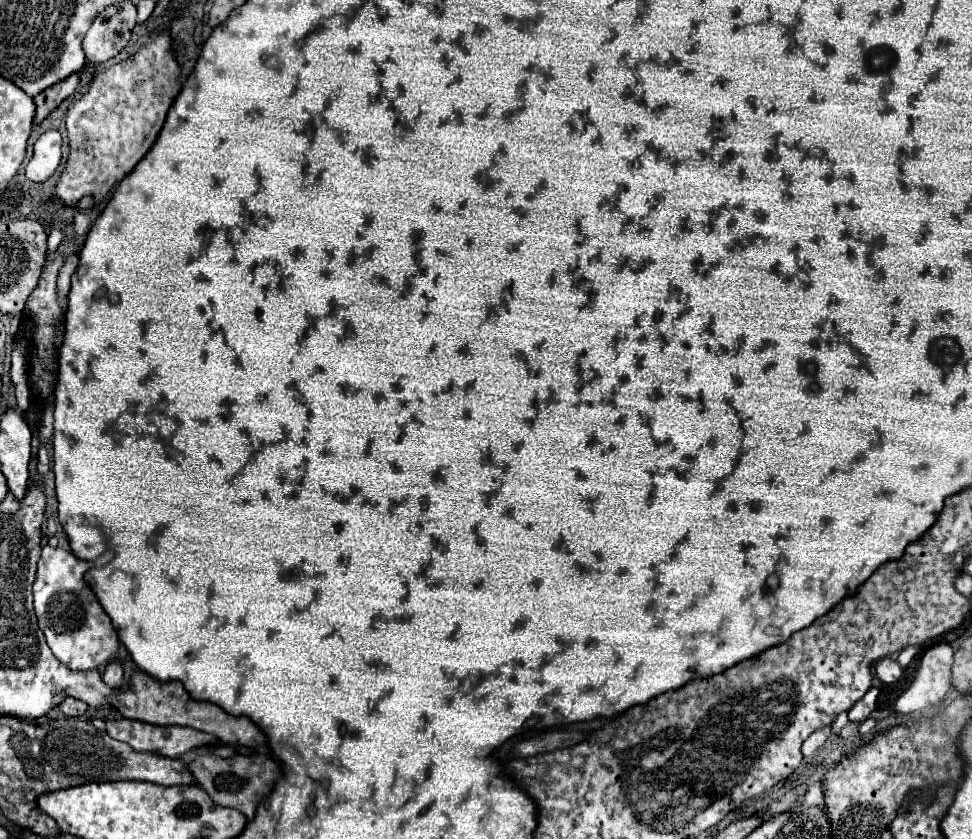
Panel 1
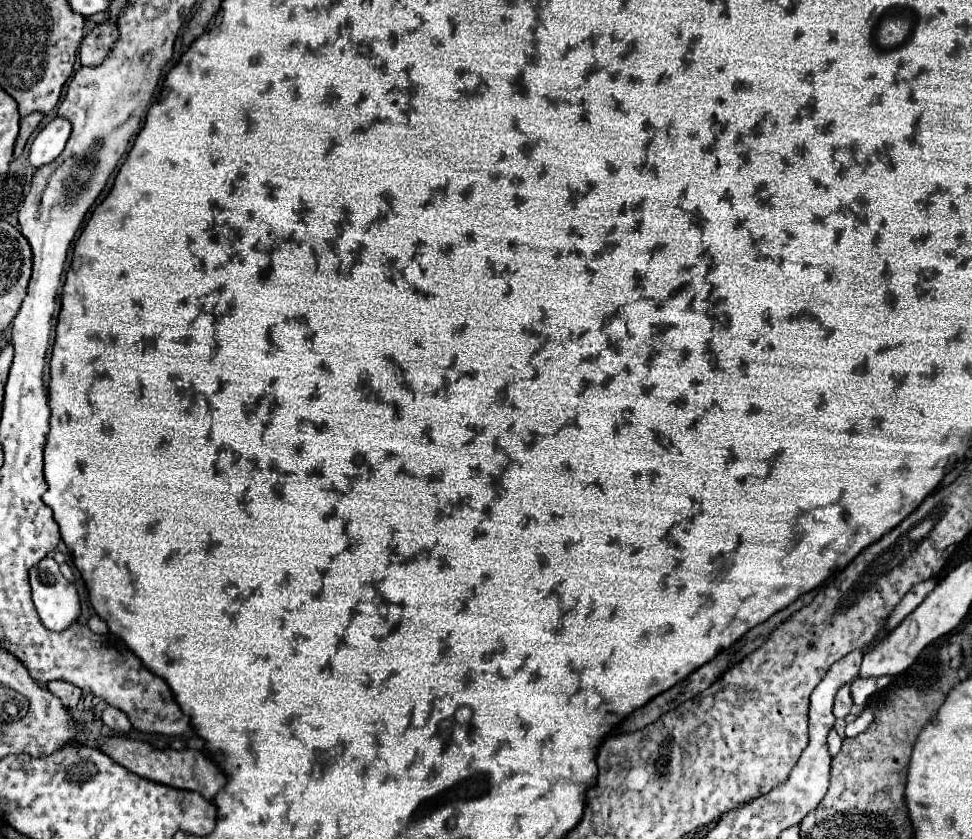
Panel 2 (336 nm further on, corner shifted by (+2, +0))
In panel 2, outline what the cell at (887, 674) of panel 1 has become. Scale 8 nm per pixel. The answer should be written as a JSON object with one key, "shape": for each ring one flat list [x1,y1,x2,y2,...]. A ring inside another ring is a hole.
{"shape":[[868,677,868,679,856,679,854,683,852,683,852,699,854,699,854,703,858,705,858,707,864,707,866,705,866,701,868,701,868,697,872,695,872,693,876,693,878,689,882,689,882,687,886,687,888,683,892,681,892,677]]}

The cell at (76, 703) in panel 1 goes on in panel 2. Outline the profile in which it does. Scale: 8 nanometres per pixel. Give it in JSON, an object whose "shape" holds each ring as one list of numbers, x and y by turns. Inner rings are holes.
{"shape":[[54,681,54,683,50,683,48,691,54,693,68,709,76,707,78,701,80,701,80,697,82,697,82,691,78,687,74,687,74,685,66,683,66,681]]}

